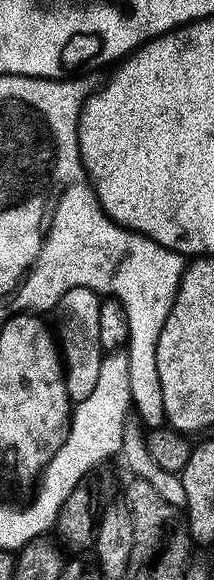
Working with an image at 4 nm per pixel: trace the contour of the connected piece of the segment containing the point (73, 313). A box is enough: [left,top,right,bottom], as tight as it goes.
[53,288,101,403]

